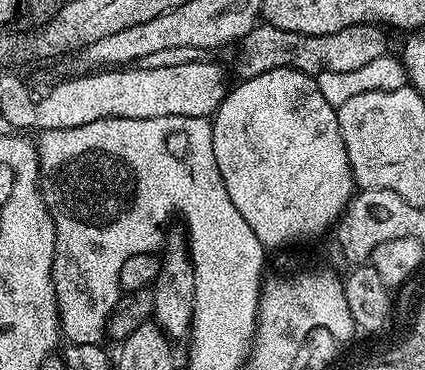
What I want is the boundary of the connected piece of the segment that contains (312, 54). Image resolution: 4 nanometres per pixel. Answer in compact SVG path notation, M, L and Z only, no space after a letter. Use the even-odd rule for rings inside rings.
M262 22L243 36L237 45L238 57L234 60L234 72L242 80L251 80L268 70L291 68L305 76L317 78L320 74L344 74L348 70L360 70L368 62L387 55L386 36L379 25L353 24L344 26L332 34L296 34L296 30L280 30Z

